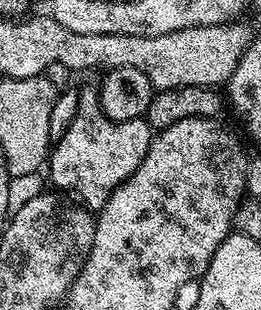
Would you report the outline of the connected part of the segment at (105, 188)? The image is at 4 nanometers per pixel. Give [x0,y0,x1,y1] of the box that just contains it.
[46,87,154,210]

